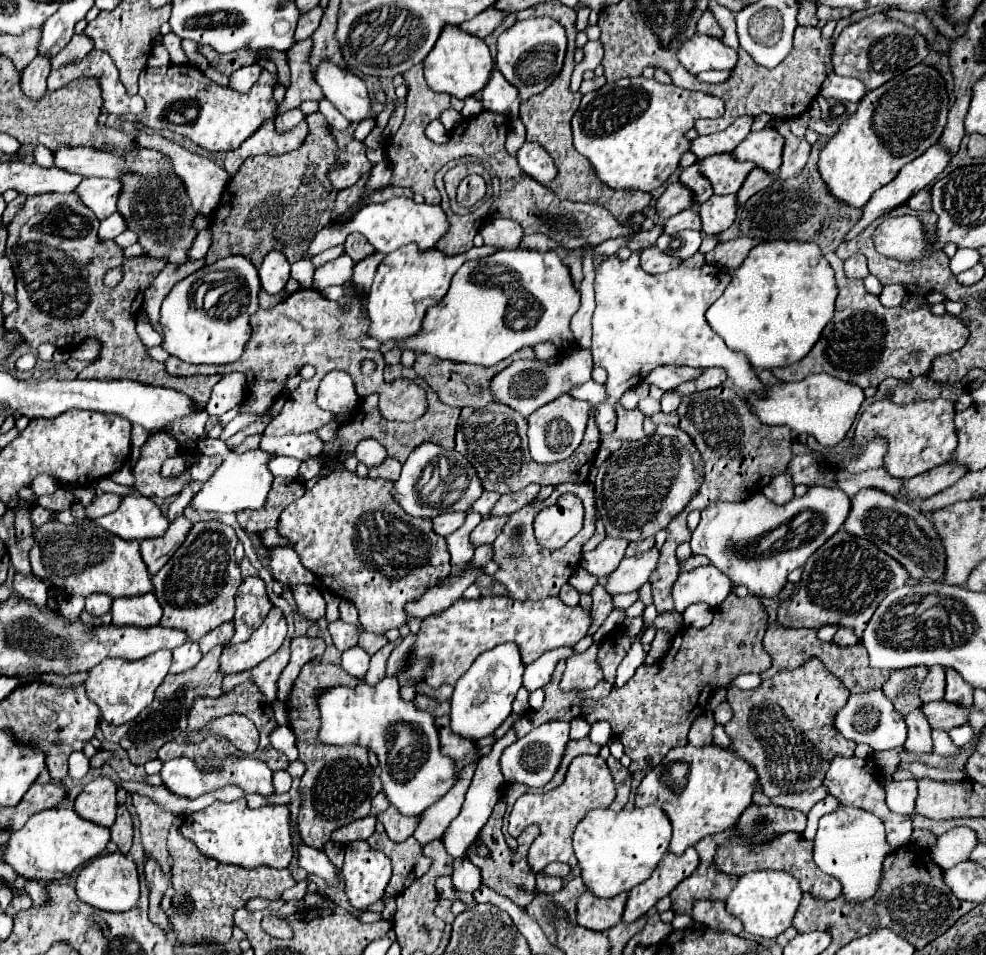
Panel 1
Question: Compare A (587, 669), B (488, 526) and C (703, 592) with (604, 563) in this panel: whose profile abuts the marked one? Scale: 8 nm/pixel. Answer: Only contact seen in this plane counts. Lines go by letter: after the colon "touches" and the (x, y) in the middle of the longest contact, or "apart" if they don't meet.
A: apart
B: apart
C: apart

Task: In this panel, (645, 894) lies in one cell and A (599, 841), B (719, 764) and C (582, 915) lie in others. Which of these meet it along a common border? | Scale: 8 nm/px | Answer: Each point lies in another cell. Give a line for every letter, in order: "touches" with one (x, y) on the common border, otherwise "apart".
A: touches (650, 875)
B: touches (679, 854)
C: touches (624, 906)

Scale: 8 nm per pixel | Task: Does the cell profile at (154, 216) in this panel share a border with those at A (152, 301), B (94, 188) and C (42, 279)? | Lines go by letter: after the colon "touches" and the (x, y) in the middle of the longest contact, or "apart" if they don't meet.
A: touches (177, 264)
B: touches (118, 194)
C: touches (154, 258)

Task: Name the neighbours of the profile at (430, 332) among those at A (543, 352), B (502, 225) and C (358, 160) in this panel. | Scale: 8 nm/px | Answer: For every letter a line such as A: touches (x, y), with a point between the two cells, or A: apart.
A: touches (551, 343)
B: touches (507, 248)
C: apart

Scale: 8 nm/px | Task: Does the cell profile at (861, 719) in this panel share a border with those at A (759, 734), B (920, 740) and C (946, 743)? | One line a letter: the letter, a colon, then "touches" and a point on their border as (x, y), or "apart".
A: touches (837, 729)
B: touches (906, 731)
C: apart

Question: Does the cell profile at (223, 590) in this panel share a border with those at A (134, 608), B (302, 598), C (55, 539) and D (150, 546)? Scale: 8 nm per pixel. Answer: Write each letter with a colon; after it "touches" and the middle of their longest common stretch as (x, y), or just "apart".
A: touches (159, 605)
B: apart
C: touches (151, 584)
D: touches (175, 550)

